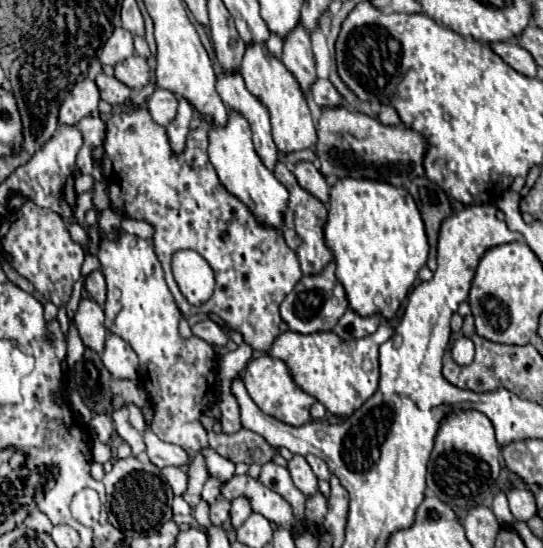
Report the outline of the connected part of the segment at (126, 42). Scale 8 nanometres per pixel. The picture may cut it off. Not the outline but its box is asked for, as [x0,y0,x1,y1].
[98,28,134,66]

